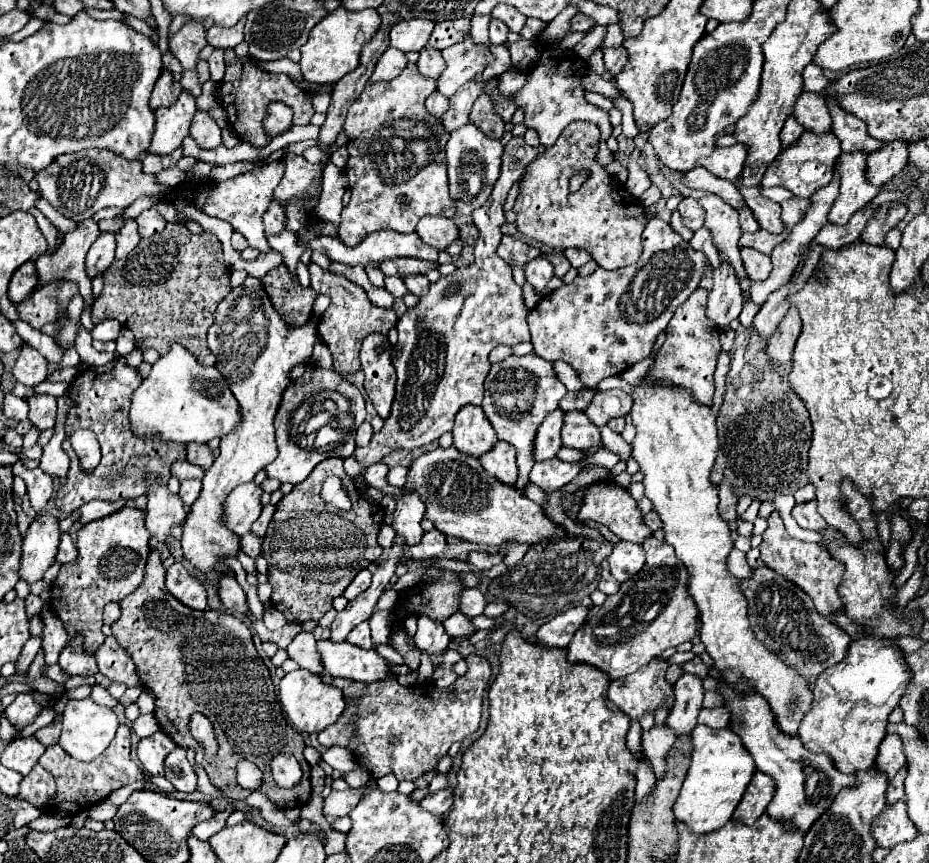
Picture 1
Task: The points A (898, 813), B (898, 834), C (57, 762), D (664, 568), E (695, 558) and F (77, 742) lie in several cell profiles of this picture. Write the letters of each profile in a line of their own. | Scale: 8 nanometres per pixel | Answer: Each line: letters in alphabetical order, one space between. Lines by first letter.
A B
C
D
E
F

